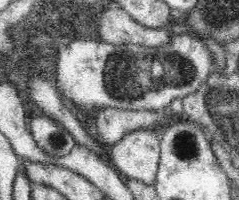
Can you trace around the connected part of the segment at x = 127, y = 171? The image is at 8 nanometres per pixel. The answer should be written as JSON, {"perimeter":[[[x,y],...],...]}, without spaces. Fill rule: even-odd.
{"perimeter":[[[151,129],[135,130],[108,149],[114,167],[124,178],[154,184],[160,159],[159,133]]]}

